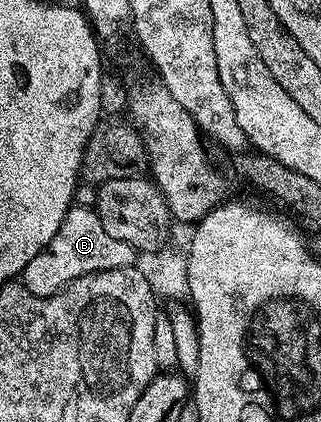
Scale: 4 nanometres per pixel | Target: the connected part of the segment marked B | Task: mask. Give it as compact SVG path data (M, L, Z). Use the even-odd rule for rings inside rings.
M81 203L70 206L64 215L64 223L60 223L60 231L52 235L52 239L24 267L20 275L20 283L32 295L47 297L56 295L68 283L80 279L89 273L96 271L112 271L120 267L128 267L135 264L136 250L128 243L120 243L120 239L112 239L108 231L104 231L104 223L100 223L98 214L93 208L86 209Z

